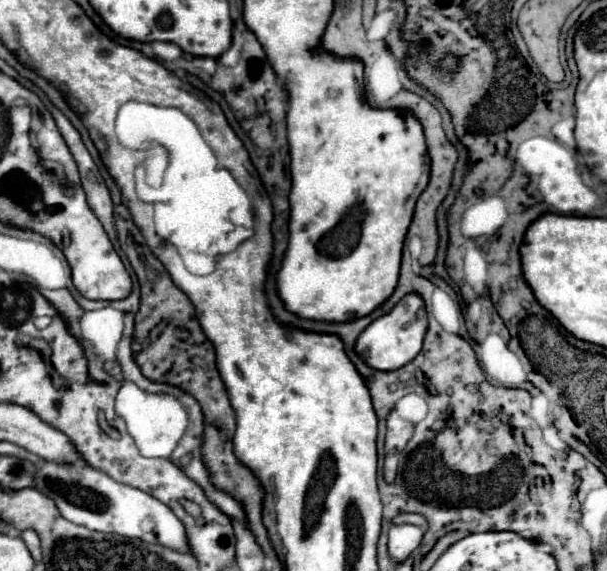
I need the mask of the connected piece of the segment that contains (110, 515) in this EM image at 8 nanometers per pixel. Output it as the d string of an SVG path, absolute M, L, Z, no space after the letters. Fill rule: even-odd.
M45 463L43 471L37 469L37 489L43 491L43 485L47 487L45 495L55 499L61 515L77 525L83 525L93 531L115 533L129 539L143 539L147 543L163 545L183 555L193 555L183 523L165 503L161 503L159 499L155 499L145 491L139 491L135 487L111 479L107 473L99 469L81 463L71 467Z

